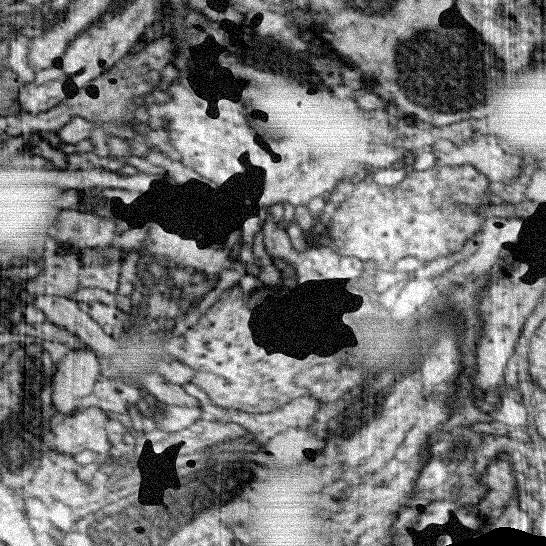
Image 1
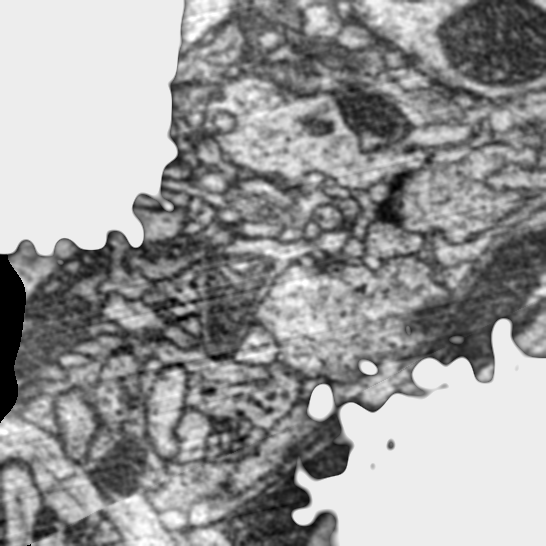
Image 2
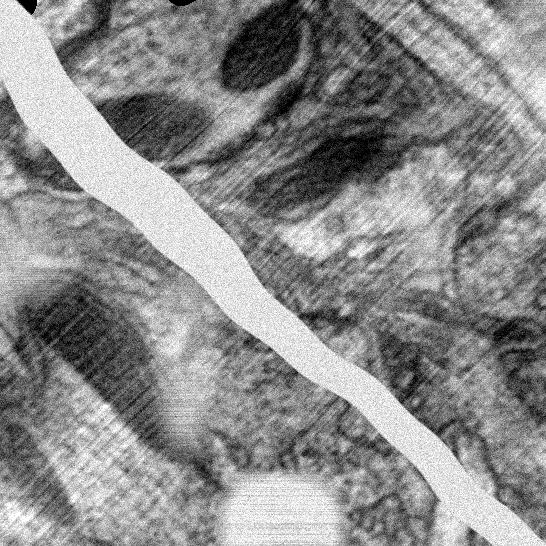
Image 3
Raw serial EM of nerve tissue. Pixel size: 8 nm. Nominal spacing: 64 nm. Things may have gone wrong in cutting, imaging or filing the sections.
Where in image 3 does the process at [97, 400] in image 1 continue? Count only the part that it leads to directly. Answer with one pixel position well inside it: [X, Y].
[355, 480]

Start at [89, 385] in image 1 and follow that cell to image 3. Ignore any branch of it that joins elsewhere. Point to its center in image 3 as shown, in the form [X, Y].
[450, 522]

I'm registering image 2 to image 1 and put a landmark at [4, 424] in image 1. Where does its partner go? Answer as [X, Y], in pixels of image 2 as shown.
[102, 452]

